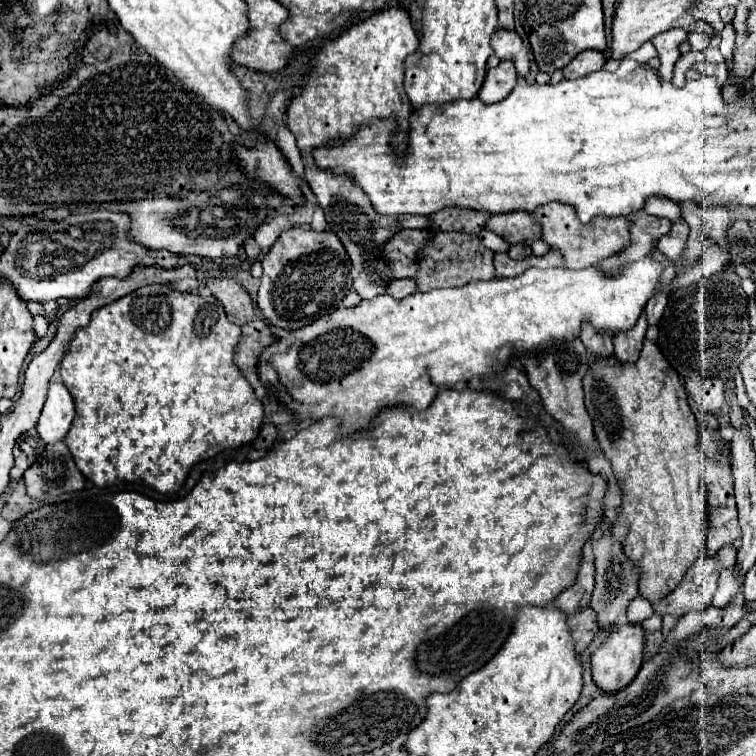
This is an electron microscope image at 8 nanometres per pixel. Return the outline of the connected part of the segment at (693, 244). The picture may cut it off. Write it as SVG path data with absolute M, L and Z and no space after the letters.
M682 204L682 216L690 226L690 236L684 248L686 256L700 256L704 240L726 240L730 224L726 208L696 208L696 204Z

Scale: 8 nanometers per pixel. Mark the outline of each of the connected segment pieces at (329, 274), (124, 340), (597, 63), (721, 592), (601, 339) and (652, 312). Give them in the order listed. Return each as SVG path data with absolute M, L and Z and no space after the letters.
M306 226L284 230L270 252L262 258L262 268L264 274L260 278L256 302L272 326L298 330L312 324L320 316L336 310L352 288L352 262L332 230L318 232Z
M166 284L142 286L142 288L122 296L120 300L116 300L104 308L98 308L92 314L90 324L86 328L76 330L76 334L70 340L70 346L64 354L64 360L60 364L62 382L66 384L68 392L72 394L72 398L76 402L76 416L74 416L74 422L72 422L70 432L64 438L64 442L70 448L80 472L100 488L110 486L116 480L126 480L126 482L144 482L146 486L150 486L162 494L170 494L170 492L178 492L182 488L188 470L198 460L206 460L206 458L216 456L222 450L238 448L238 446L252 442L260 432L262 418L264 418L264 406L256 398L254 388L250 386L246 376L234 364L234 352L236 352L236 344L240 342L240 334L242 334L240 328L236 324L228 322L224 306L220 304L218 298L190 294L190 292L178 292Z
M584 52L584 54L576 56L576 60L572 60L562 72L564 72L566 80L576 80L590 72L600 70L604 66L604 62L606 62L606 58L602 52Z
M722 572L718 580L718 590L714 594L714 606L724 606L730 602L732 594L736 594L736 580L732 572Z
M584 324L582 332L580 332L580 340L584 342L584 346L588 348L588 352L594 358L610 358L614 354L612 336L604 336L604 334L596 332L590 324Z
M654 296L654 298L646 304L644 314L646 314L648 326L654 326L654 324L658 324L658 322L660 322L662 312L664 312L664 308L666 308L666 302L668 302L668 298L666 298L666 296Z

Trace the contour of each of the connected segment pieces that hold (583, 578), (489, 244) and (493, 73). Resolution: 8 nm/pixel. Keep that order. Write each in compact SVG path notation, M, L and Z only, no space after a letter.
M582 558L578 574L576 574L576 582L558 594L554 606L566 614L586 608L586 604L590 604L590 594L594 590L594 574L596 574L594 562Z
M492 230L480 232L480 240L482 240L482 244L484 244L486 248L490 248L492 252L506 252L506 250L510 248L508 242L506 242L504 238L500 238L498 234L494 234Z
M500 62L496 68L486 72L486 80L478 92L478 98L484 104L494 104L504 100L516 86L516 70L512 62Z

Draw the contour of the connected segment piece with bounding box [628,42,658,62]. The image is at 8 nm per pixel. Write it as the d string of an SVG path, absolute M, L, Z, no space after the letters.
M644 42L636 52L628 54L628 56L634 60L640 60L640 62L648 62L651 58L657 57L658 53L652 42Z

